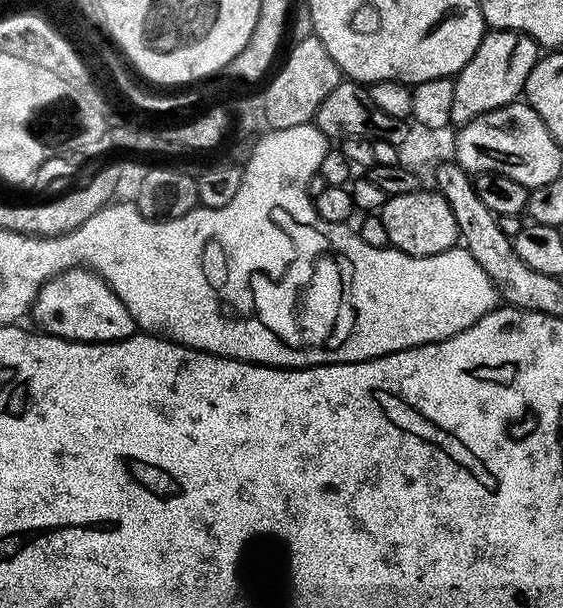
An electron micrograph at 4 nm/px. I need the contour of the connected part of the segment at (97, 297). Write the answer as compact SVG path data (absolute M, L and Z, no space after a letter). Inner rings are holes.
M72 269L54 275L37 293L29 315L35 318L34 326L40 332L76 343L113 343L128 339L137 331L135 318L114 289L89 269Z

